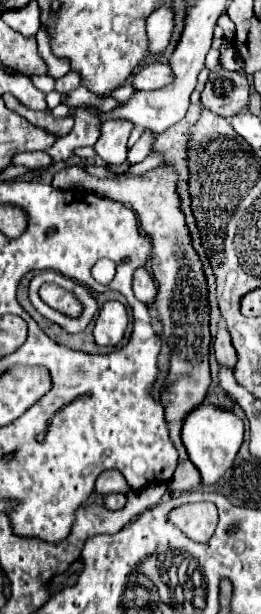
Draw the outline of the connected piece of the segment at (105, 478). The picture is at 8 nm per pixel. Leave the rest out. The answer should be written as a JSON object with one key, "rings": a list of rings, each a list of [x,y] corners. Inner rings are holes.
{"rings":[[[118,470],[102,472],[95,482],[95,492],[99,494],[112,494],[112,492],[128,492],[128,484]]]}

